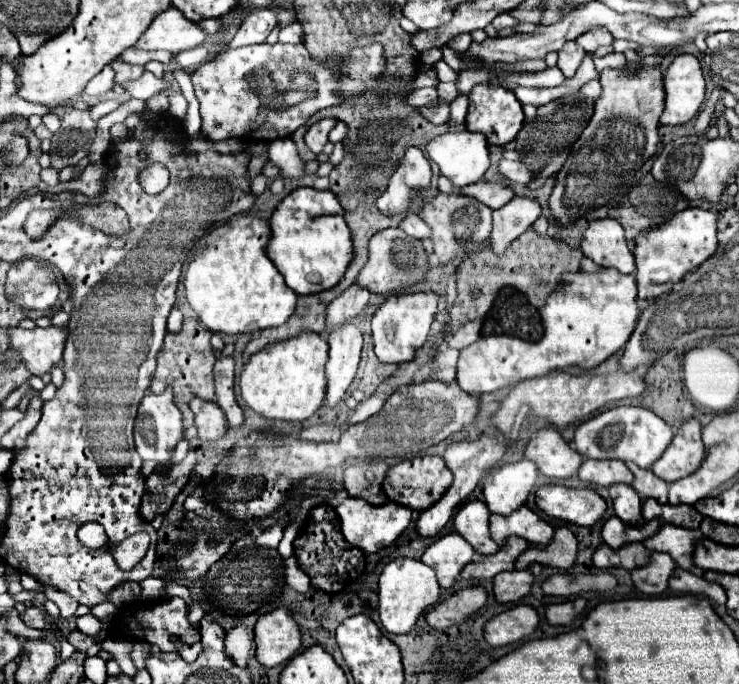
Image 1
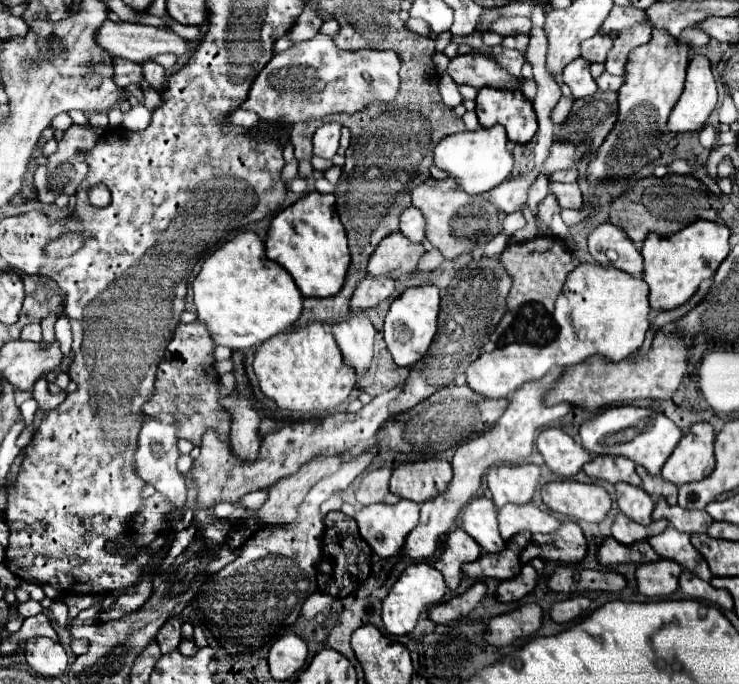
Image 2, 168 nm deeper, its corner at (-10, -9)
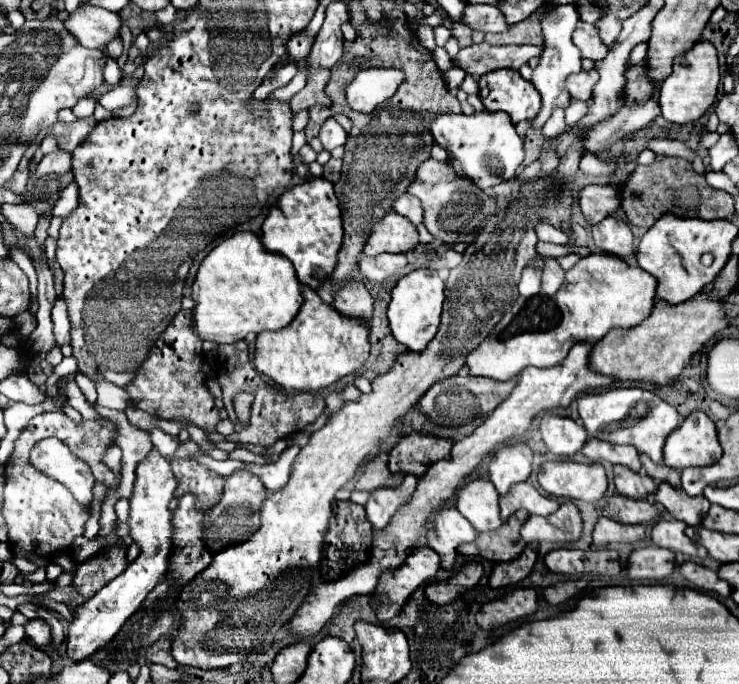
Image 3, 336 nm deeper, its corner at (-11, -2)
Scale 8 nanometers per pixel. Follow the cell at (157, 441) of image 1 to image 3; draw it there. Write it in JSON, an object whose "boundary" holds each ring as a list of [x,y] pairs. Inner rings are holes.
{"boundary":[[[152,448],[146,460],[142,460],[136,468],[136,484],[130,498],[130,536],[140,546],[140,556],[132,564],[128,564],[128,568],[120,576],[116,576],[98,594],[94,594],[86,604],[76,608],[74,622],[70,624],[66,636],[66,654],[74,662],[92,656],[98,648],[108,644],[118,634],[122,624],[139,610],[150,590],[160,580],[164,580],[172,556],[172,512],[168,504],[174,498],[176,486],[178,482],[172,474],[170,460],[156,448]]]}

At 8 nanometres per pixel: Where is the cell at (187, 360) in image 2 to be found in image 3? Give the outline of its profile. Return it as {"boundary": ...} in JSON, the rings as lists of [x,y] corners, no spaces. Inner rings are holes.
{"boundary":[[[180,310],[174,316],[172,324],[160,334],[126,392],[130,394],[130,400],[136,408],[146,410],[152,416],[166,420],[186,418],[206,432],[216,432],[220,412],[206,388],[206,374],[202,370],[202,338],[194,332],[190,310]]]}

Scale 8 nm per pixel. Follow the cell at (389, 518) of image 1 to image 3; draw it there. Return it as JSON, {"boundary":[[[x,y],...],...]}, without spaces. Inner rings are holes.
{"boundary":[[[408,474],[404,476],[404,482],[398,488],[378,488],[370,494],[370,500],[366,504],[366,516],[374,530],[382,530],[384,526],[388,526],[396,510],[400,510],[400,506],[404,506],[404,502],[412,498],[416,482],[418,478]]]}

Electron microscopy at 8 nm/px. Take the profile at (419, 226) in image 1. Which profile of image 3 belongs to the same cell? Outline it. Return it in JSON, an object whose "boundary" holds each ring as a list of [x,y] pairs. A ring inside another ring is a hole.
{"boundary":[[[402,194],[402,196],[394,202],[394,210],[396,210],[400,216],[408,218],[414,226],[420,226],[420,224],[422,224],[424,210],[422,210],[420,200],[418,200],[416,196],[412,196],[412,194]]]}

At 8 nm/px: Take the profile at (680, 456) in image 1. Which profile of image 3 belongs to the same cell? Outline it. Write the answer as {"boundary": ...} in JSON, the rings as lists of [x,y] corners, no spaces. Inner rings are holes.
{"boundary":[[[692,412],[668,436],[664,446],[664,464],[674,470],[702,468],[716,464],[722,456],[714,422],[704,412]]]}

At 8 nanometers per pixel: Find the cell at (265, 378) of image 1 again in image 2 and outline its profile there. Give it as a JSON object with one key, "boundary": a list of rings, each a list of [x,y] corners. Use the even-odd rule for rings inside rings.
{"boundary":[[[313,321],[301,329],[287,329],[263,341],[253,361],[261,391],[287,411],[327,411],[339,407],[357,385],[355,369],[343,361],[333,333]]]}

